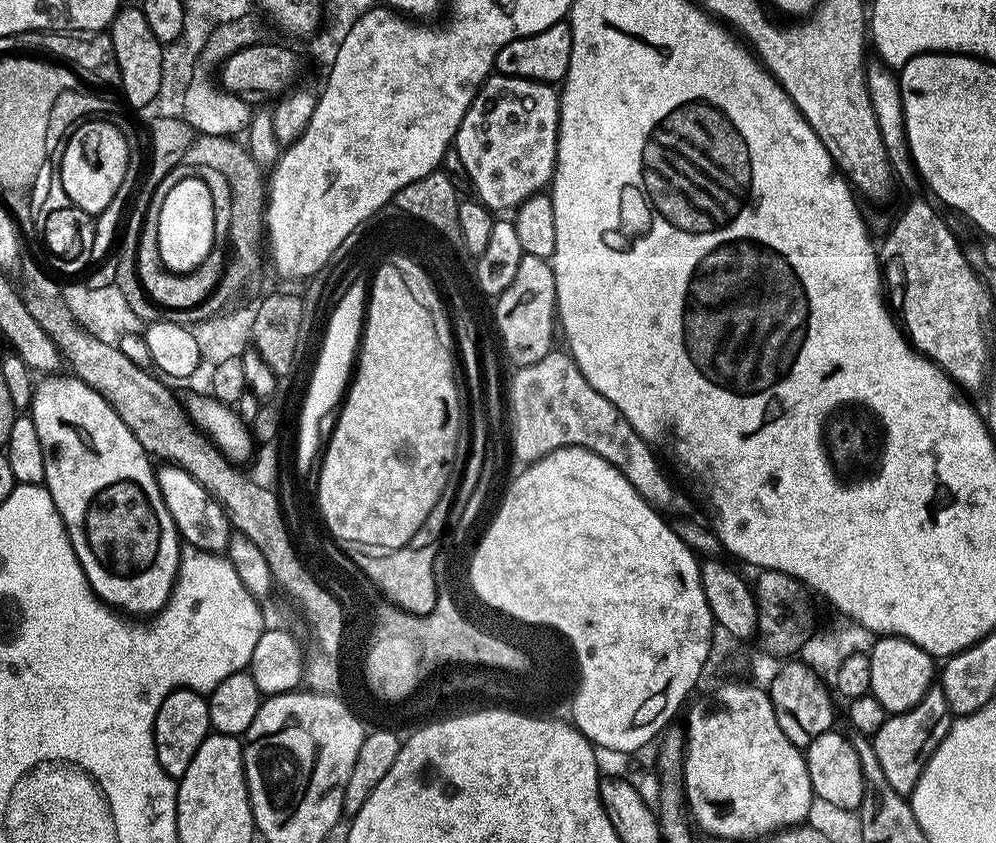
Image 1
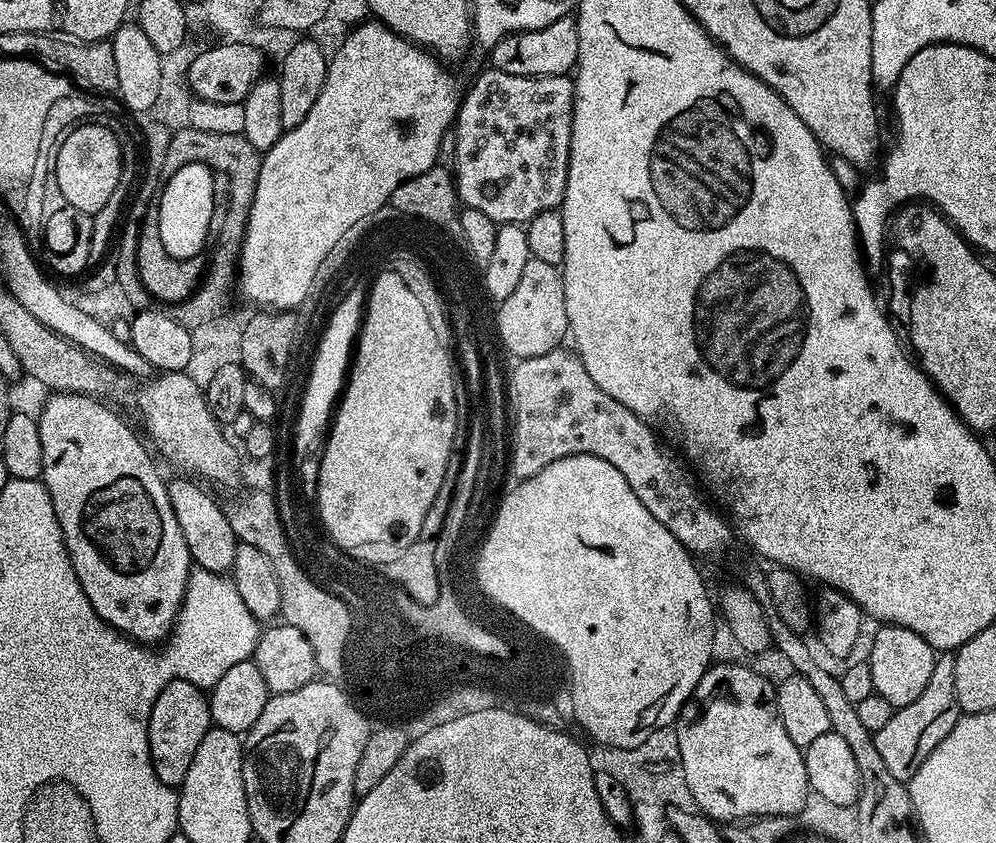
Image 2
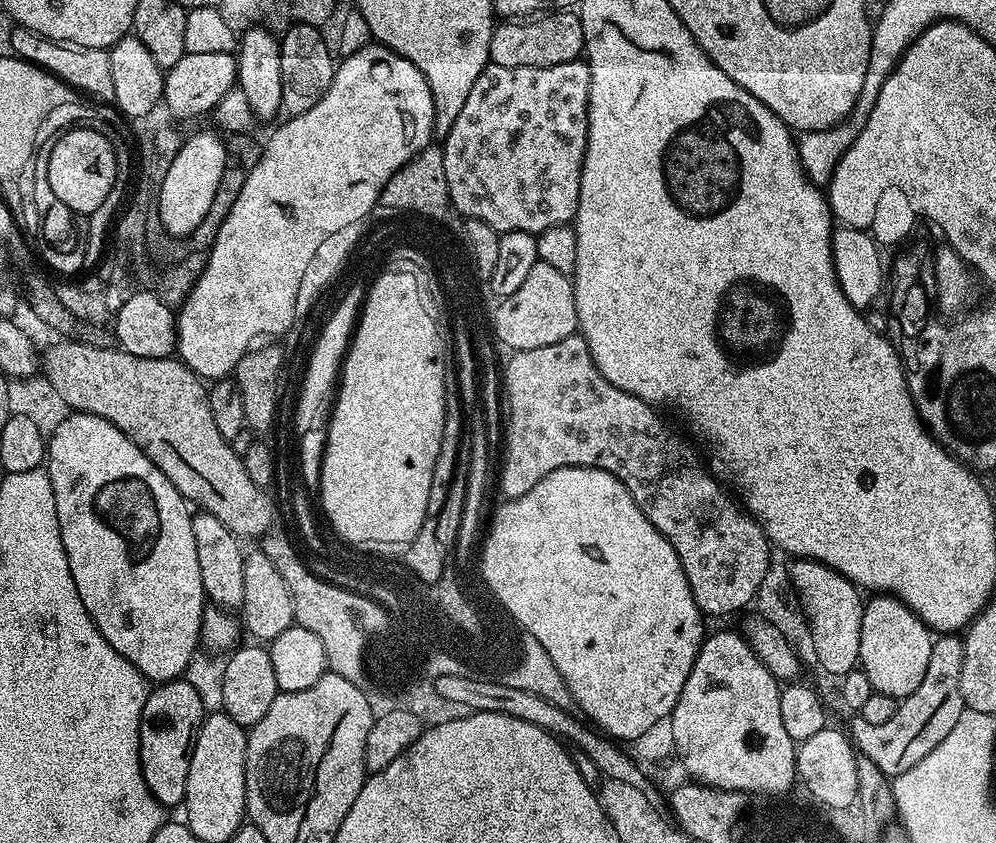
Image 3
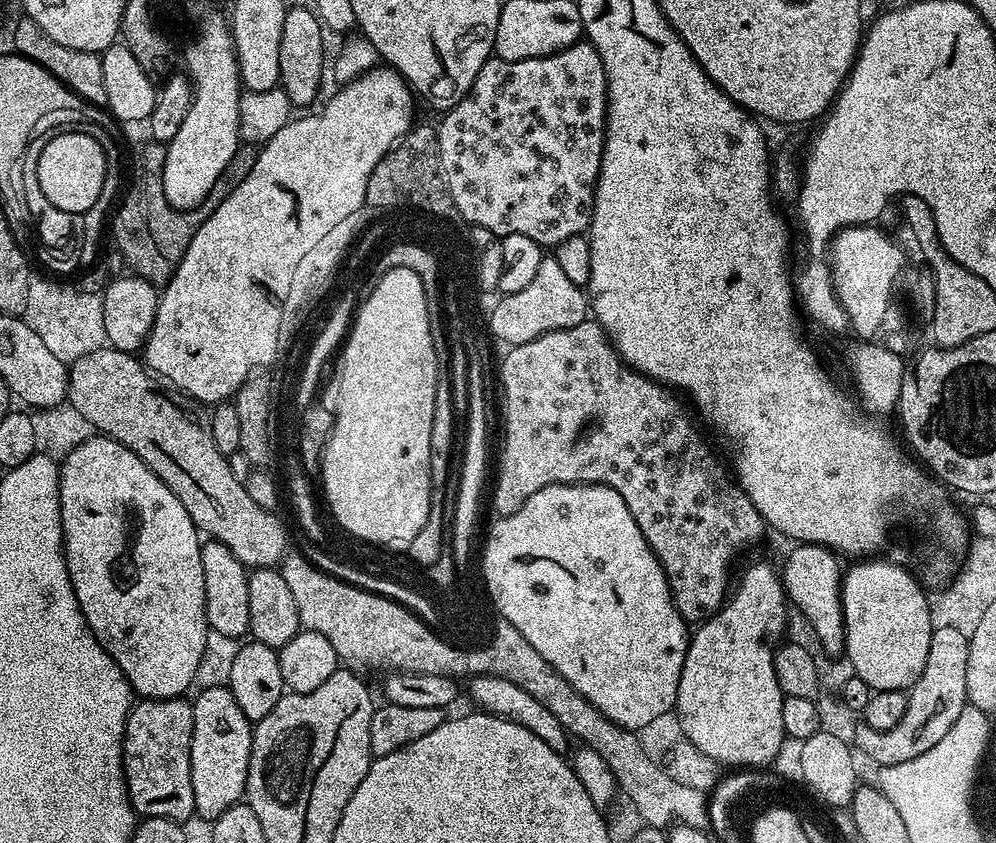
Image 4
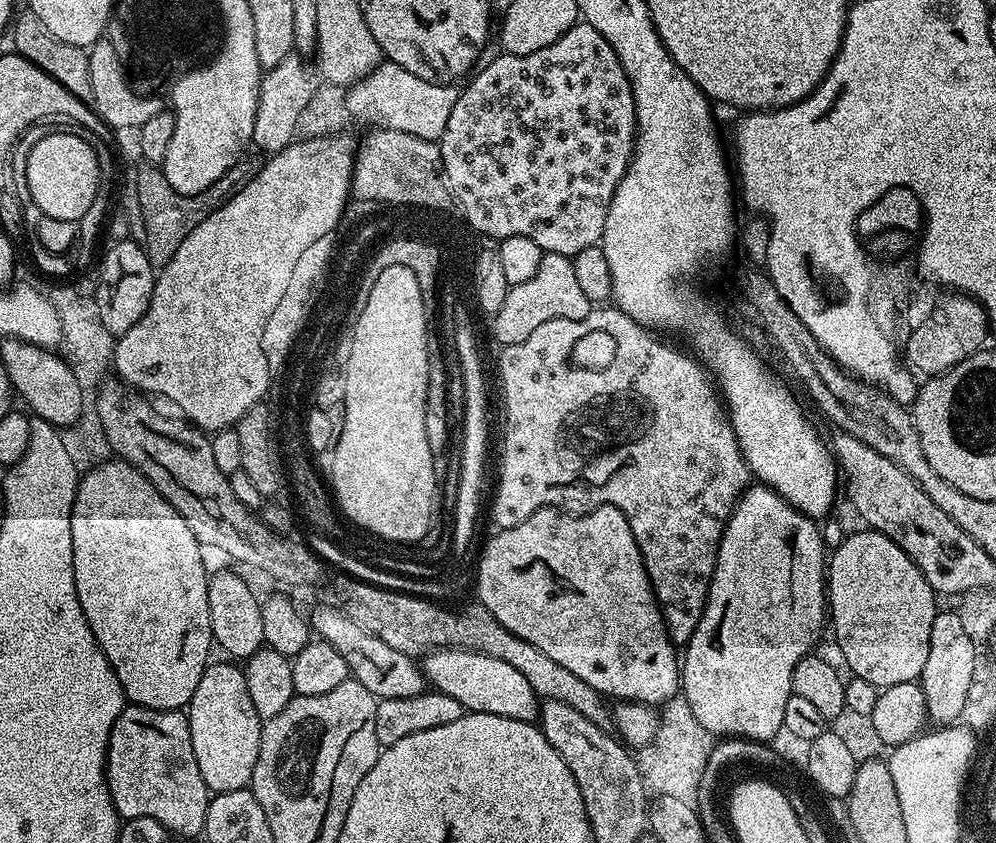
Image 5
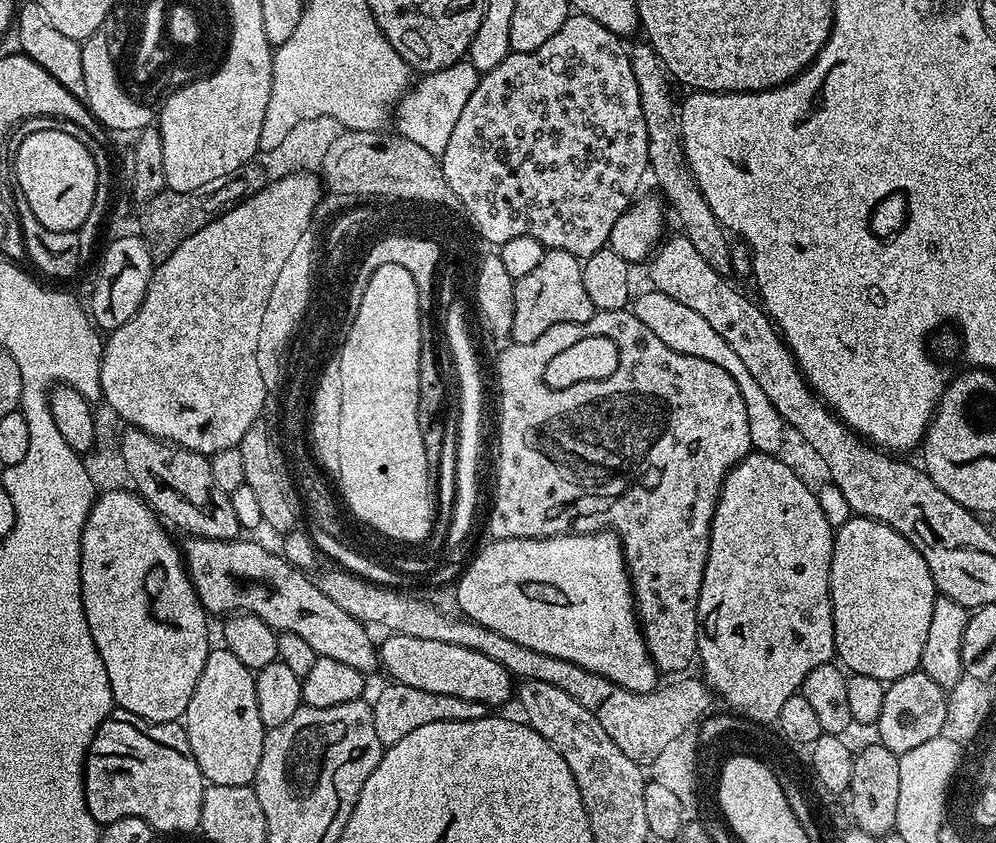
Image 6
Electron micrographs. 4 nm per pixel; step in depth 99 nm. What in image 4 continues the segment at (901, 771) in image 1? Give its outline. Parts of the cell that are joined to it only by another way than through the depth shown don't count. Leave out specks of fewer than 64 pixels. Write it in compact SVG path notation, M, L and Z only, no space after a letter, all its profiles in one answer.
M943 627L932 630L930 638L930 654L926 654L926 666L918 678L918 682L912 685L908 692L908 705L906 714L902 714L902 722L894 726L894 730L874 730L866 726L863 722L856 725L855 747L861 753L868 755L872 763L877 766L885 764L897 764L898 762L908 762L910 758L916 758L918 754L926 754L930 746L936 745L938 741L946 735L946 730L958 722L958 714L968 704L966 694L966 658L968 657L968 638L961 631L954 630L953 627Z

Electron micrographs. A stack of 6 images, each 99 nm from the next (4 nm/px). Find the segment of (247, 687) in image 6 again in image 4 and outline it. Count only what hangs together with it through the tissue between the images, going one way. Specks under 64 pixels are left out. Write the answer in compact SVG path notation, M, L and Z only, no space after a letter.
M204 688L191 701L194 734L190 746L190 778L194 782L195 815L214 821L230 806L241 803L248 781L253 721L246 718L232 689Z

